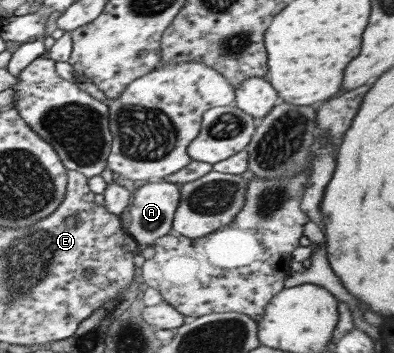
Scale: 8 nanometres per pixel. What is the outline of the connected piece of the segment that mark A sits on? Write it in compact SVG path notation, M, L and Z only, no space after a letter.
M151 180L139 186L133 192L129 203L130 224L126 228L127 234L133 237L139 251L152 246L155 239L167 234L172 226L172 218L179 202L179 185L163 180Z

